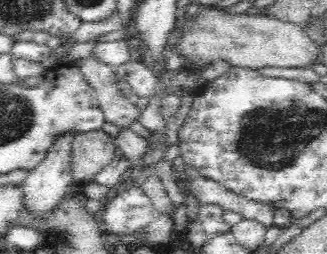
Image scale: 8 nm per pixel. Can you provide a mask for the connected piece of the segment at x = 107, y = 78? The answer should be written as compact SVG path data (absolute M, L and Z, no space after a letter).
M93 53L78 57L74 60L74 65L93 89L93 98L107 123L123 128L138 121L141 114L133 103L120 94L117 74L112 66L93 56Z

